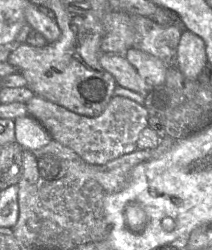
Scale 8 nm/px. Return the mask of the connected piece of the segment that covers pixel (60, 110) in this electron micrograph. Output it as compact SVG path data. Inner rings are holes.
M38 95L25 104L28 114L37 119L54 140L72 149L88 164L106 164L136 151L139 136L148 127L149 113L146 107L123 96L113 96L104 111L96 117L72 112Z

